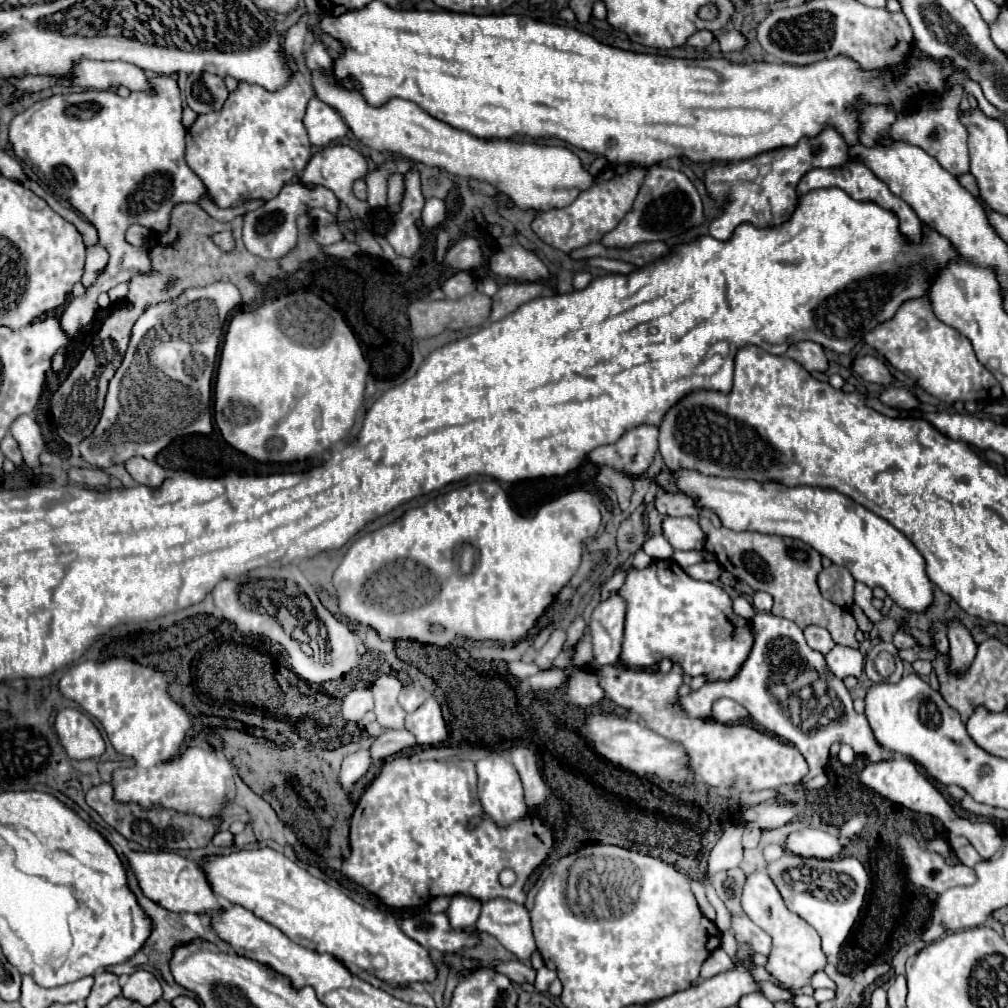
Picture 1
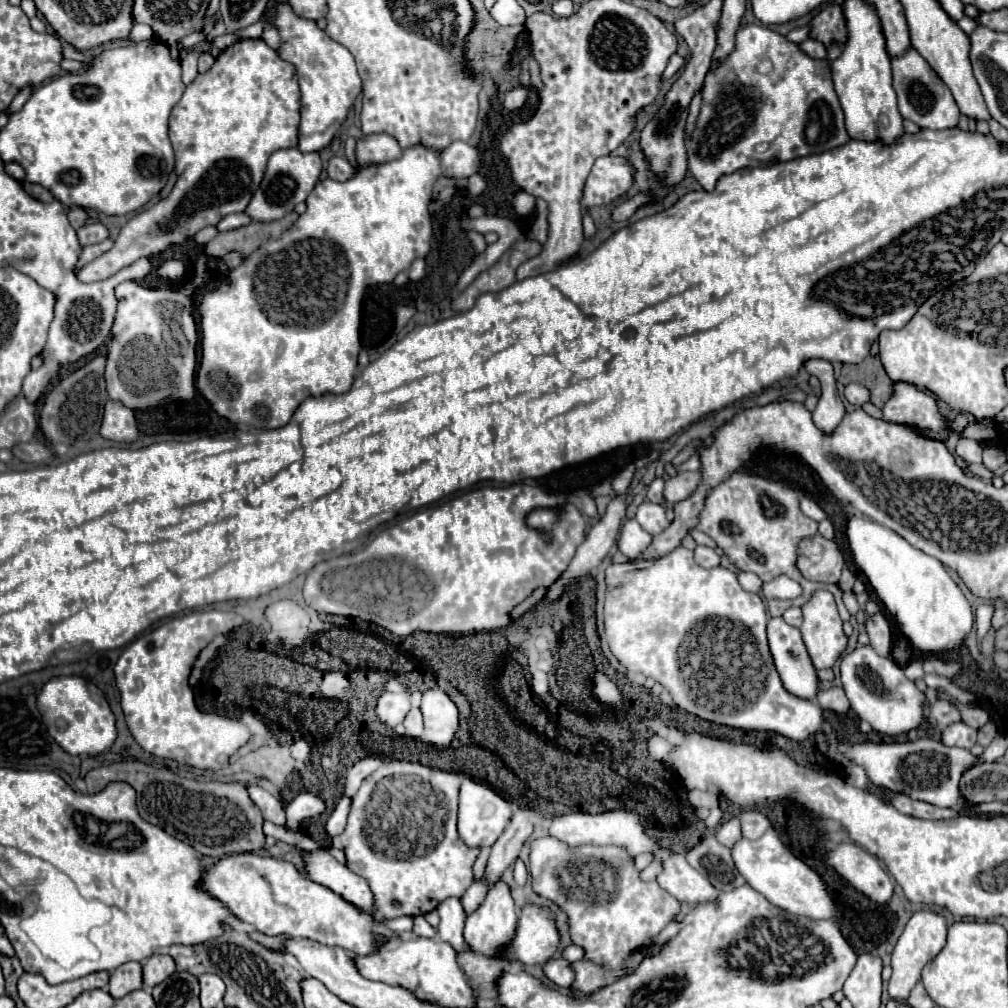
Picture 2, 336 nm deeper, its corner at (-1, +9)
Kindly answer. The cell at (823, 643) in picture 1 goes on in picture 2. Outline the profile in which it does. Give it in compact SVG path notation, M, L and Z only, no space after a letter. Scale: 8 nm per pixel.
M789 608L789 610L785 610L785 612L783 612L783 620L785 620L787 624L791 624L791 626L799 628L799 626L801 626L801 622L803 622L801 608Z

